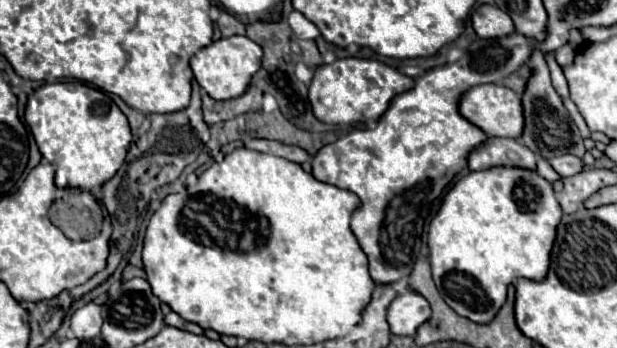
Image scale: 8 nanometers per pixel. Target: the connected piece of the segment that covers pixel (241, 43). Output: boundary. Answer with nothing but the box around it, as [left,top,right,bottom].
[190,35,262,99]

